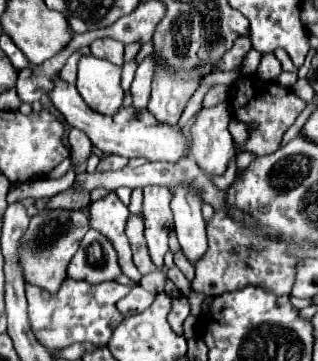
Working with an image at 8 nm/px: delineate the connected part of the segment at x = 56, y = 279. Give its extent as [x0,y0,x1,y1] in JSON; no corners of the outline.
[20,210,90,292]

